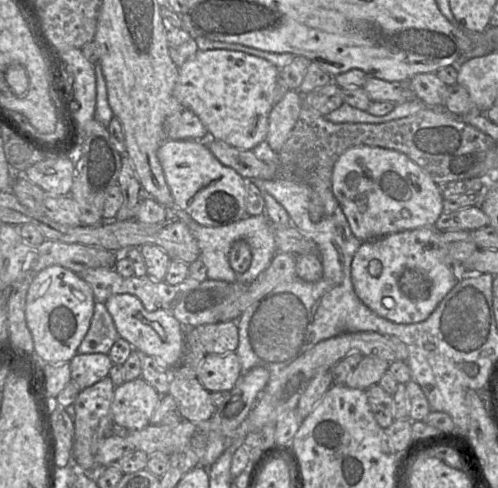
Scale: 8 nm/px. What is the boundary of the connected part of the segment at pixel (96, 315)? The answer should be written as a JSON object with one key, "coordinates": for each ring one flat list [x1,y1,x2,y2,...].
{"coordinates":[[96,303,89,329,78,347,79,354,108,354,119,339,113,319,103,303]]}

